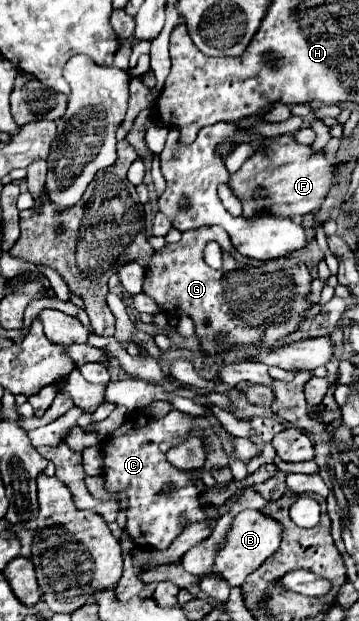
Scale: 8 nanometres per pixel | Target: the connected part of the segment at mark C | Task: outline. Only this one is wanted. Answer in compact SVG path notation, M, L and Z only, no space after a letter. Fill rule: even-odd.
M208 406L204 410L206 410L204 416L190 416L180 410L170 410L164 418L148 418L146 414L134 414L134 416L130 414L128 420L120 426L120 430L108 436L104 442L108 446L108 448L102 448L106 490L110 492L126 490L128 494L126 530L138 546L150 544L152 548L168 548L184 528L180 522L186 522L186 526L190 526L192 522L206 520L206 514L196 494L194 478L200 478L204 472L214 474L216 470L228 468L230 456L222 448L222 440L216 434L216 430L222 428L218 418L212 414ZM196 428L202 430L204 434L200 436L206 448L204 466L196 470L178 470L166 460L166 456L160 452L158 446L162 442L178 446L186 438L190 438Z

